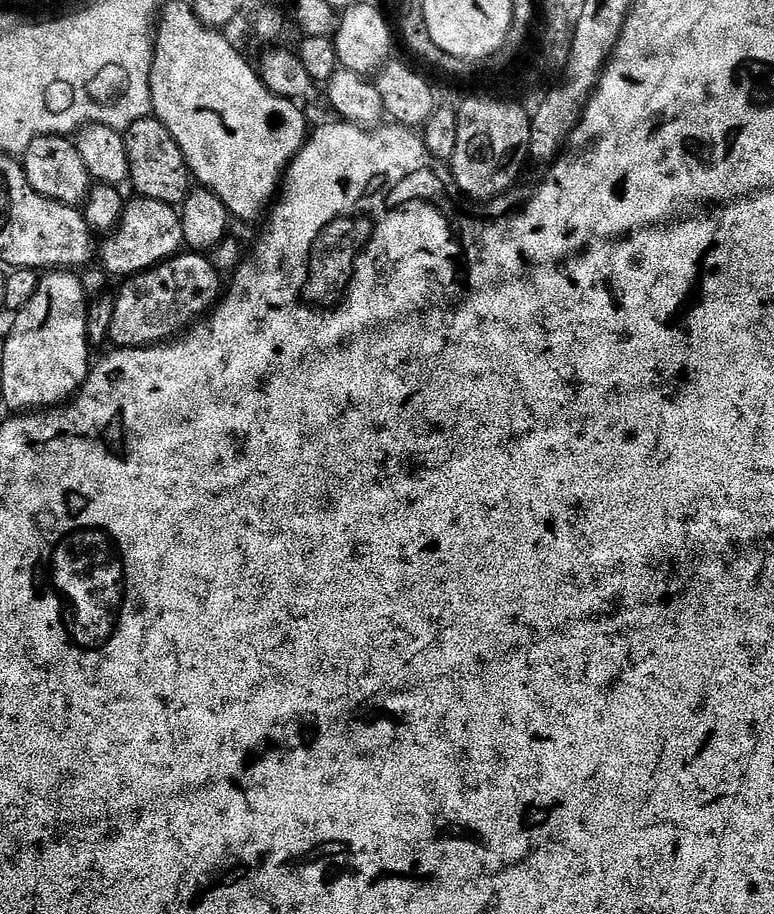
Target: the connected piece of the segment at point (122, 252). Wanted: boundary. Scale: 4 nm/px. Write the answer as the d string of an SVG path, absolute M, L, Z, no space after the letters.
M134 196L124 207L117 226L104 239L102 262L105 268L126 278L153 268L178 254L185 245L181 213L168 203L148 196Z

